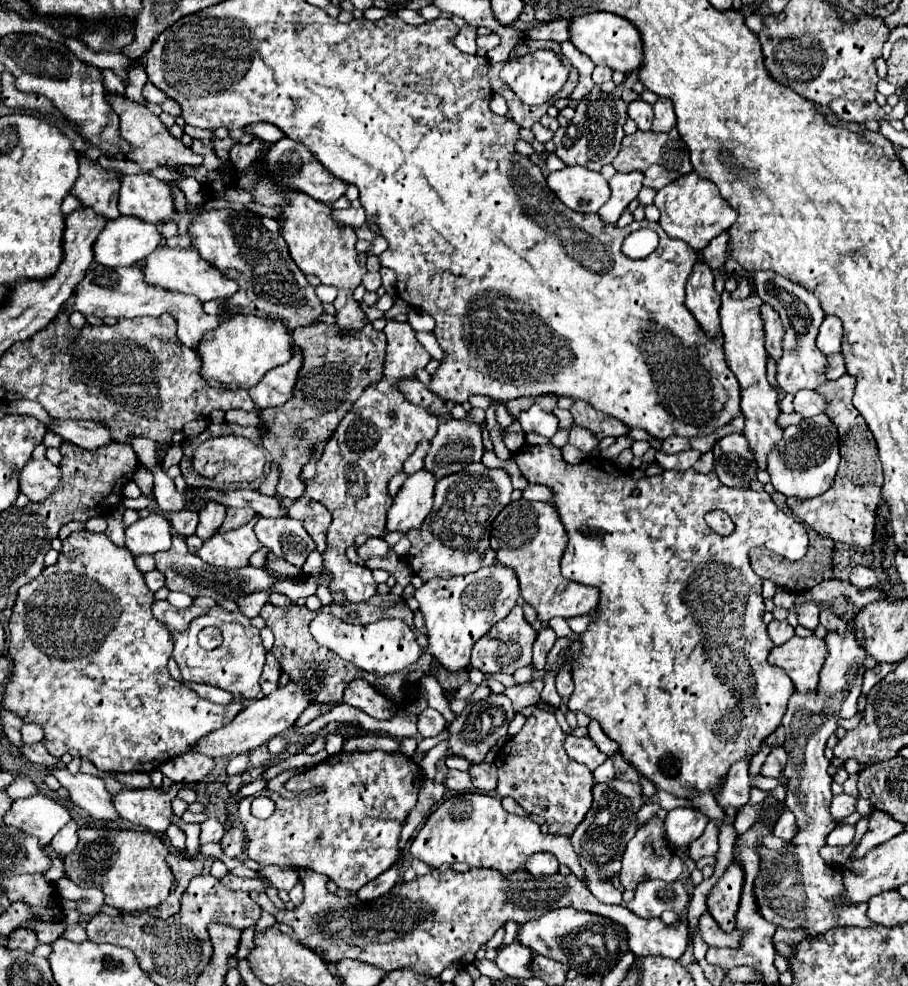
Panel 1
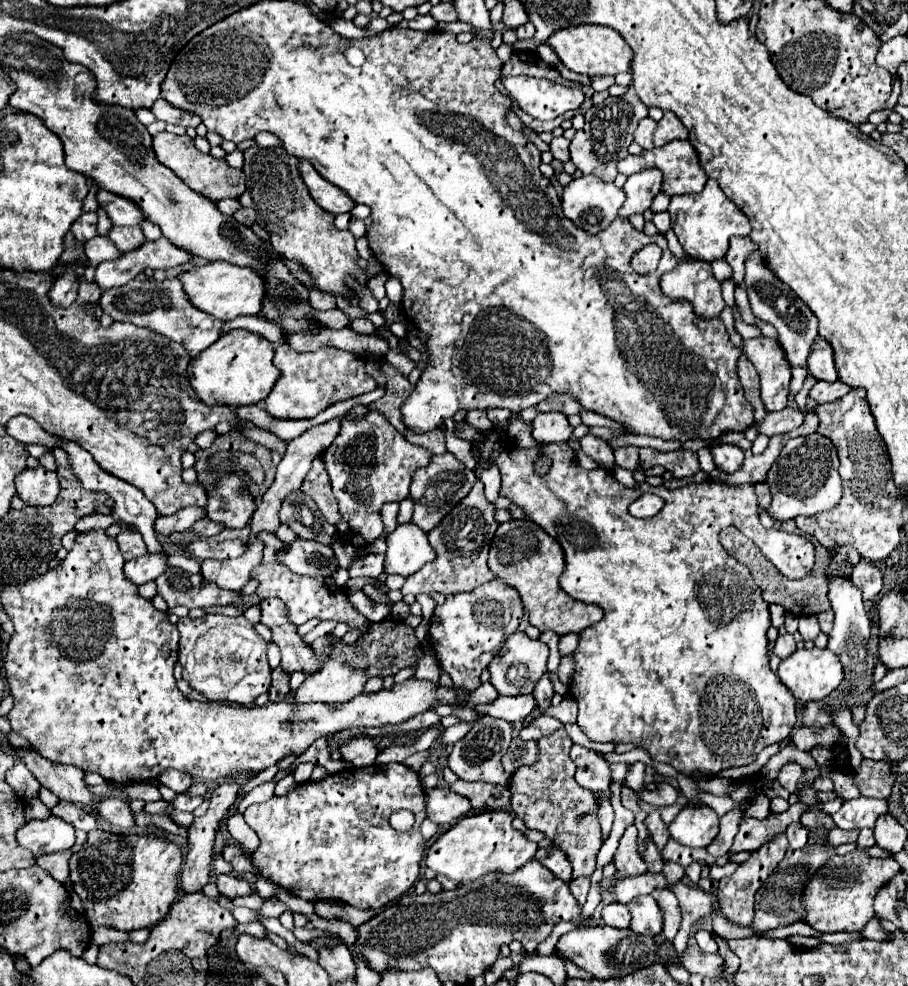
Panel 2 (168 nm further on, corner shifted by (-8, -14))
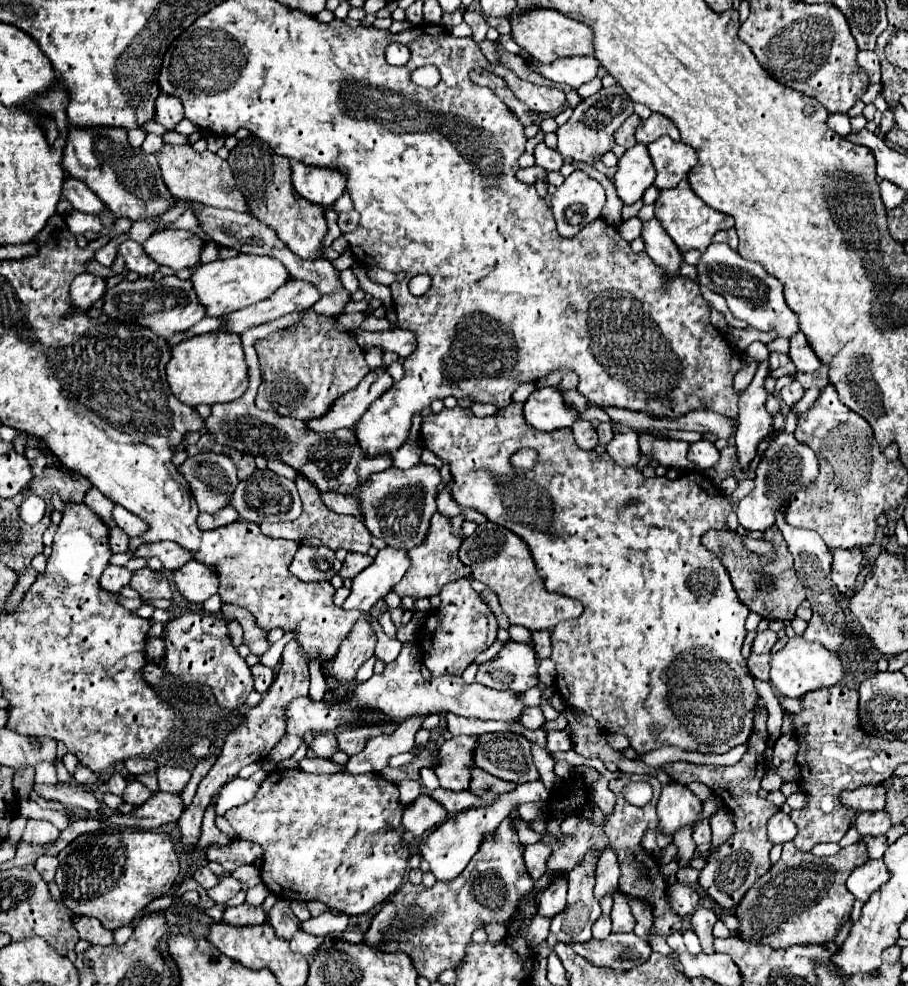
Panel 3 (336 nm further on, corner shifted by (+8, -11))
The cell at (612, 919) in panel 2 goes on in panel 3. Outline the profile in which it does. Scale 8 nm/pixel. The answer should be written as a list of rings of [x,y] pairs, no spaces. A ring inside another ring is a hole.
[[[600,915],[596,921],[594,921],[594,925],[592,925],[592,935],[596,937],[596,939],[604,939],[604,937],[608,937],[610,935],[610,915]]]

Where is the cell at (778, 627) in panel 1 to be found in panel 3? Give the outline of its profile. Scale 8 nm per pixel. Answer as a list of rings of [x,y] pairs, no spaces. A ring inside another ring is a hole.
[[[766,629],[766,631],[762,631],[762,633],[756,635],[754,645],[752,645],[752,651],[758,653],[758,655],[762,655],[762,653],[770,653],[772,647],[774,647],[774,643],[776,643],[776,639],[778,639],[776,633],[770,631],[770,629]]]

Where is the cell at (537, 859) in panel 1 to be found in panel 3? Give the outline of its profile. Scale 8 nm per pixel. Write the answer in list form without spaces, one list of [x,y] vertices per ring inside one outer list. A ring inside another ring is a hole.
[[[534,843],[534,845],[524,847],[524,861],[532,879],[544,877],[550,855],[552,855],[552,849],[544,843]]]

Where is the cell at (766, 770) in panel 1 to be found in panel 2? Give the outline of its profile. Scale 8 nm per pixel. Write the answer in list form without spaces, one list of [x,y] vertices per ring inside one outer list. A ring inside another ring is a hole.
[[[786,764],[778,776],[778,782],[788,790],[788,792],[794,792],[796,790],[796,784],[800,782],[802,778],[802,766],[798,764]]]

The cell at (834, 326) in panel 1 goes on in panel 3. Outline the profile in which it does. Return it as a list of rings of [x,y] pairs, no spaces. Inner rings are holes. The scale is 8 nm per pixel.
[[[798,331],[792,339],[790,339],[790,351],[788,351],[792,363],[796,365],[798,371],[802,373],[814,373],[822,363],[820,359],[814,355],[812,347],[808,345],[806,337],[802,331]]]

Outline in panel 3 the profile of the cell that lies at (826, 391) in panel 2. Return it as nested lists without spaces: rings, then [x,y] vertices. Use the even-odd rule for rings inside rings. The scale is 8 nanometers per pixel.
[[[792,381],[790,385],[786,385],[786,387],[780,391],[780,397],[782,397],[782,401],[784,401],[788,407],[794,405],[796,401],[800,401],[802,395],[804,395],[804,387],[802,387],[798,381]]]

